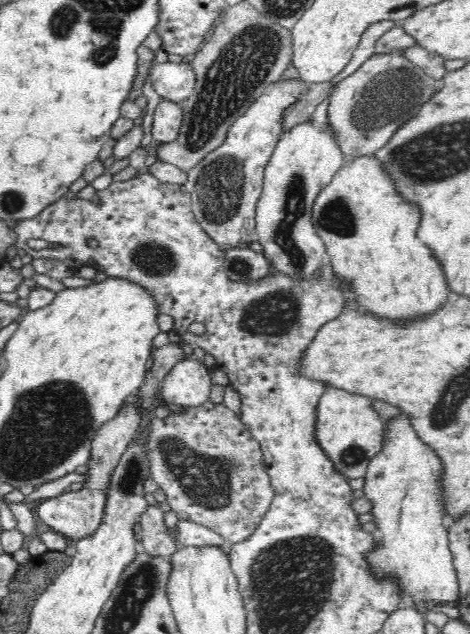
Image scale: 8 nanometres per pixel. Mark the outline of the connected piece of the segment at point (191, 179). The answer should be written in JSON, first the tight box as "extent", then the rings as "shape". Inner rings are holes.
{"extent":[184,79,309,248],"shape":[[[297,79],[280,80],[270,85],[265,94],[233,121],[223,143],[187,171],[184,186],[189,192],[193,215],[199,228],[217,245],[235,248],[239,243],[256,241],[254,205],[261,191],[265,165],[283,133],[281,111],[293,105],[299,94],[307,89],[309,84]]]}

